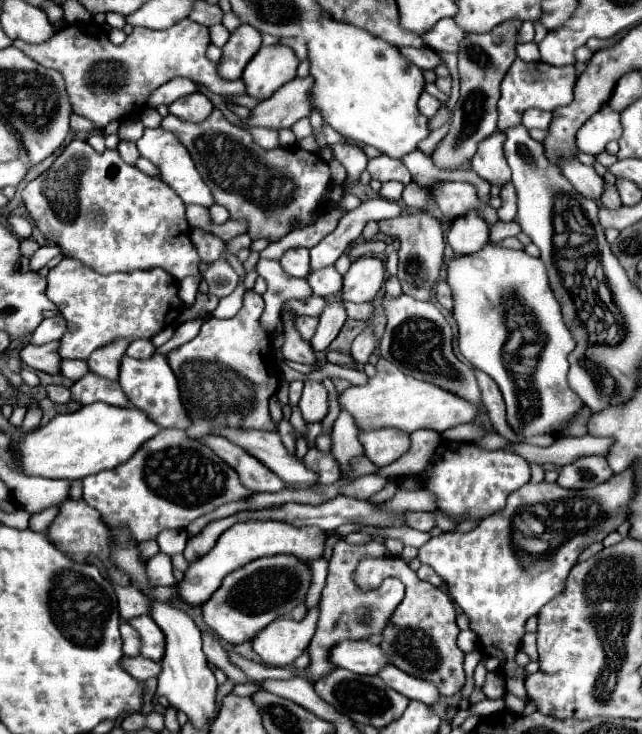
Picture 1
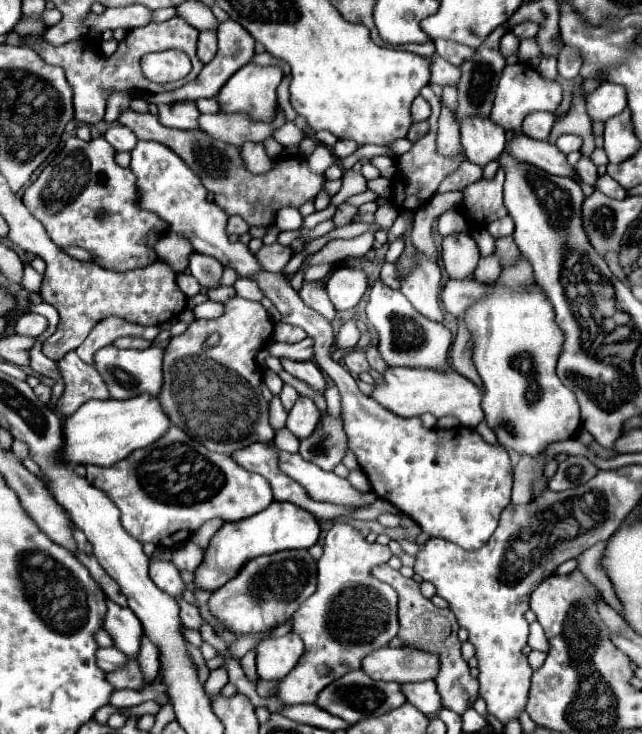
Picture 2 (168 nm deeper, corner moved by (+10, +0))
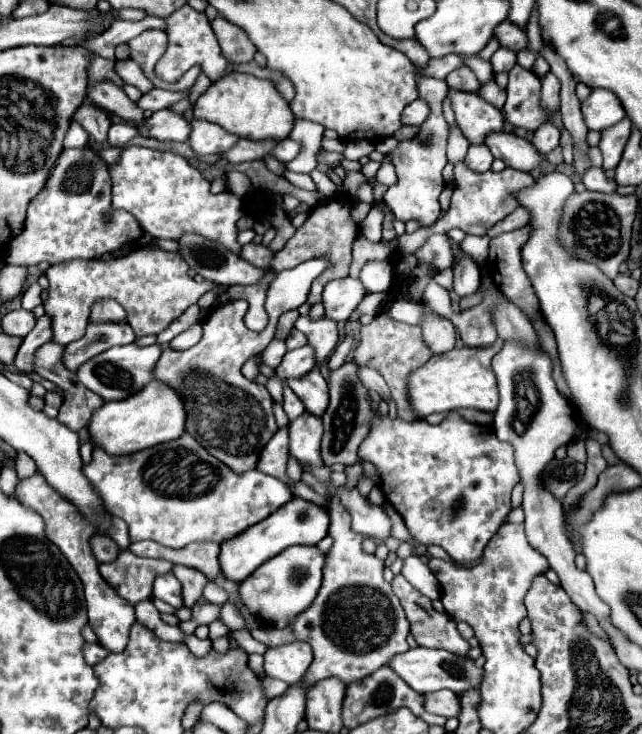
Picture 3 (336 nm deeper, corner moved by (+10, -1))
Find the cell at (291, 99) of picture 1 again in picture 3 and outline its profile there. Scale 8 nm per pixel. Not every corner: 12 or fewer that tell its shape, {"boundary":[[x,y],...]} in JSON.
{"boundary":[[191,121],[195,155],[223,153],[237,143],[215,123]]}

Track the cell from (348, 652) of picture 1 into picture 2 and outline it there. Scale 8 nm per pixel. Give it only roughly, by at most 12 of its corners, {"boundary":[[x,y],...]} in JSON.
{"boundary":[[379,648],[361,660],[373,680],[427,680],[437,656]]}

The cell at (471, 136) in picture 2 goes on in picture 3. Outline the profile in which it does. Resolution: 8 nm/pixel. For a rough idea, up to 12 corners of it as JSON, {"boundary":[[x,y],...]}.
{"boundary":[[453,89],[449,101],[469,143],[503,131],[501,111],[481,95]]}

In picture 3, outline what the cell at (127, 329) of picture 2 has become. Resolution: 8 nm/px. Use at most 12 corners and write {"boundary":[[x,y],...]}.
{"boundary":[[99,299],[91,307],[93,321],[125,321],[115,299]]}

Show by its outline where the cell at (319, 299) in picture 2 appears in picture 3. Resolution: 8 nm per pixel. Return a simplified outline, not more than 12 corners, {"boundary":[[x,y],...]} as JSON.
{"boundary":[[309,315],[295,321],[325,365],[339,343],[337,323]]}

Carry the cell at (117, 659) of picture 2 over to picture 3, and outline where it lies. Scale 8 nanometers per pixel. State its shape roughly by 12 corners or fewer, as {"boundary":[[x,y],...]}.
{"boundary":[[85,643],[83,655],[89,665],[97,665],[109,653],[97,643]]}

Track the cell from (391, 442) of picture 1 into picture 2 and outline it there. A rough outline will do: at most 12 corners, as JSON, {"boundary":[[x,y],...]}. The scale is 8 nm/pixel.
{"boundary":[[253,276],[315,340],[373,492],[431,538],[479,550],[511,460],[473,428],[423,428],[361,394],[331,324],[287,278]]}

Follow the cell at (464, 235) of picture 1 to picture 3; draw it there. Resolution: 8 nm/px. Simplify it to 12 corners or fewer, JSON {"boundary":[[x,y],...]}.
{"boundary":[[471,257],[453,265],[457,297],[477,293],[479,267]]}

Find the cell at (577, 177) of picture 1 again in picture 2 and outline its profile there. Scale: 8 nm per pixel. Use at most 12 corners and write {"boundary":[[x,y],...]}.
{"boundary":[[521,134],[507,148],[519,162],[577,180],[555,144]]}

